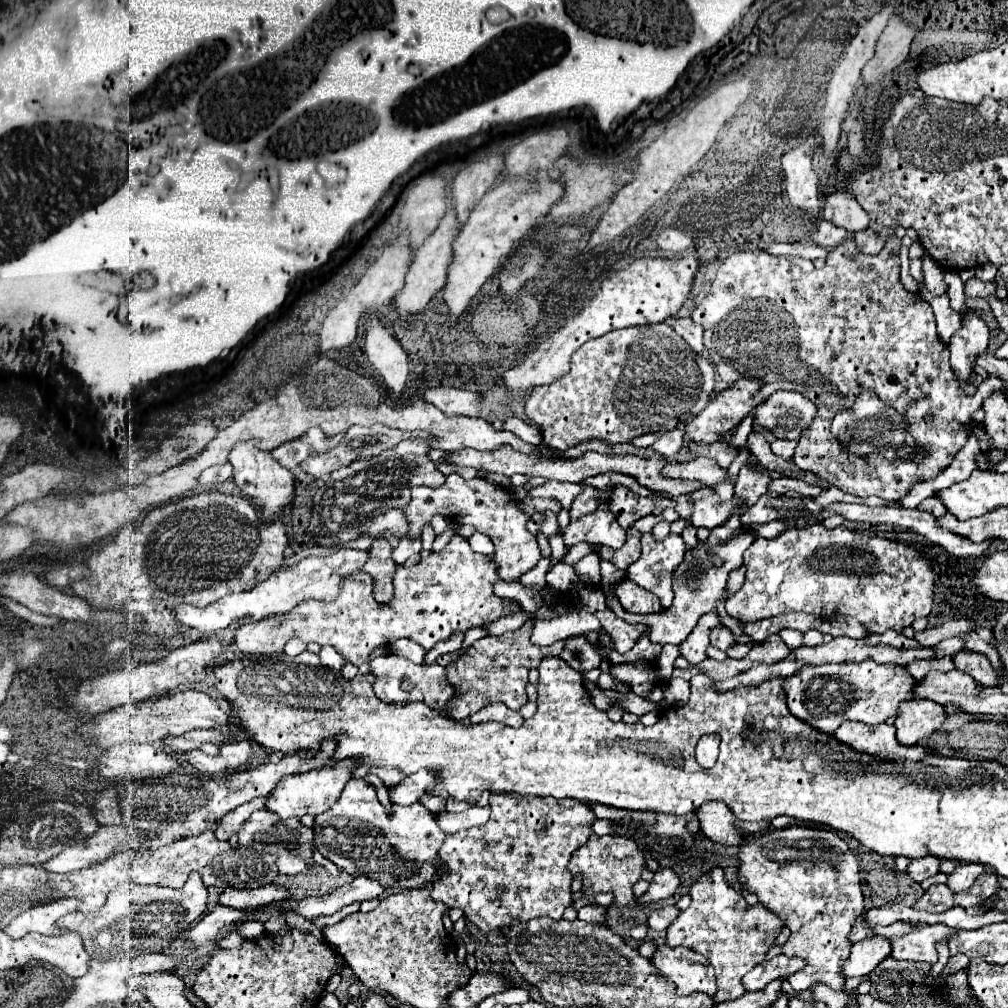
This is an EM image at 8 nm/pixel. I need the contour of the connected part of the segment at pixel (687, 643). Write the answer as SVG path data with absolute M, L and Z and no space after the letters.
M710 610L710 614L704 614L694 632L690 632L690 636L680 644L680 650L682 650L682 656L692 662L692 664L700 664L702 660L706 660L706 648L710 644L708 636L710 632L720 624L720 616L718 616L718 610Z

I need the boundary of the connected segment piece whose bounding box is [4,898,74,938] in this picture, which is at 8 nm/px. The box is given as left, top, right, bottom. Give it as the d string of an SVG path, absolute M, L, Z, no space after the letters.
M74 898L68 900L52 900L46 904L38 904L26 912L22 912L20 916L16 916L6 928L4 932L10 934L10 938L22 938L28 932L38 932L38 934L64 934L64 930L56 928L58 918L62 918L64 914L70 912L70 906L74 906Z

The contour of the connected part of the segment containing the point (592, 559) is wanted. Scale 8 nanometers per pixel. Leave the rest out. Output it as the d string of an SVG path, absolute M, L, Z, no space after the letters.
M590 553L580 559L573 565L579 579L584 582L590 582L601 585L600 581L600 559L595 553Z

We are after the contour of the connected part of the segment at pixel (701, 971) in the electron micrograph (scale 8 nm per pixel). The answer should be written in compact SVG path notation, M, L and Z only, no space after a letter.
M662 946L656 950L652 964L662 976L676 984L676 992L680 996L692 992L706 992L710 998L714 998L718 990L714 968L710 968L704 956L692 952L690 948Z

